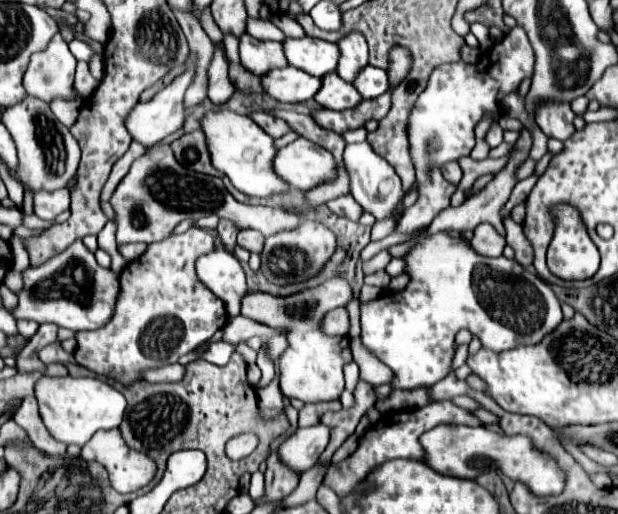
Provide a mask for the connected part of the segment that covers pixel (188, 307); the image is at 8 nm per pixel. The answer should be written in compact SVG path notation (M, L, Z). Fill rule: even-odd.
M193 227L183 235L173 235L153 243L121 271L123 291L109 325L95 331L77 333L75 361L99 375L115 377L123 383L139 379L141 369L163 367L211 339L227 321L225 303L207 289L195 275L195 259L213 251L215 239L207 229Z

